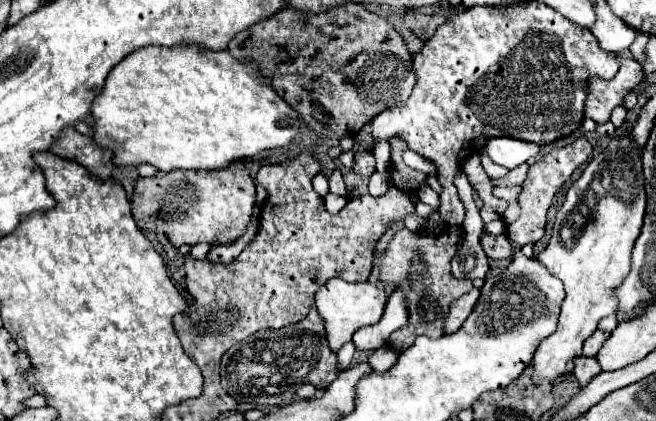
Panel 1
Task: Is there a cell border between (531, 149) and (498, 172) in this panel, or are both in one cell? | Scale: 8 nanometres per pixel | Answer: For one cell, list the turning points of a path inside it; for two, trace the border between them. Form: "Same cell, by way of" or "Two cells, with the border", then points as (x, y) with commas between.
Two cells, with the border (482, 150), (485, 151), (485, 153), (496, 164), (499, 164), (500, 166), (507, 168), (509, 171)

